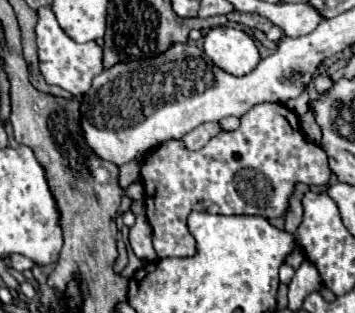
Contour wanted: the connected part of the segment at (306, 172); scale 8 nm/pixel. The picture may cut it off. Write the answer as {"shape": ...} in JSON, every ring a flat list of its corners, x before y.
{"shape":[[264,102,254,106,242,118,242,124,234,132,218,132,202,150,190,152,178,140,160,144,142,166,142,180,146,192,146,216,154,232,154,248,160,258,178,256,188,258,196,254,194,238,186,228,186,218,192,210,208,214,248,214,278,218,288,210,288,198,294,184,304,182,308,186,326,186,330,182,328,156,318,144,312,144,300,132,298,116,282,104]]}

